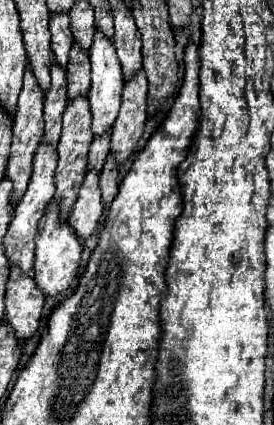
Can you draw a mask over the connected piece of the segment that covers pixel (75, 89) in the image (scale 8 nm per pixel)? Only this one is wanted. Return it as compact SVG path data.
M74 42L68 56L68 98L76 98L90 90L90 60L88 54Z

